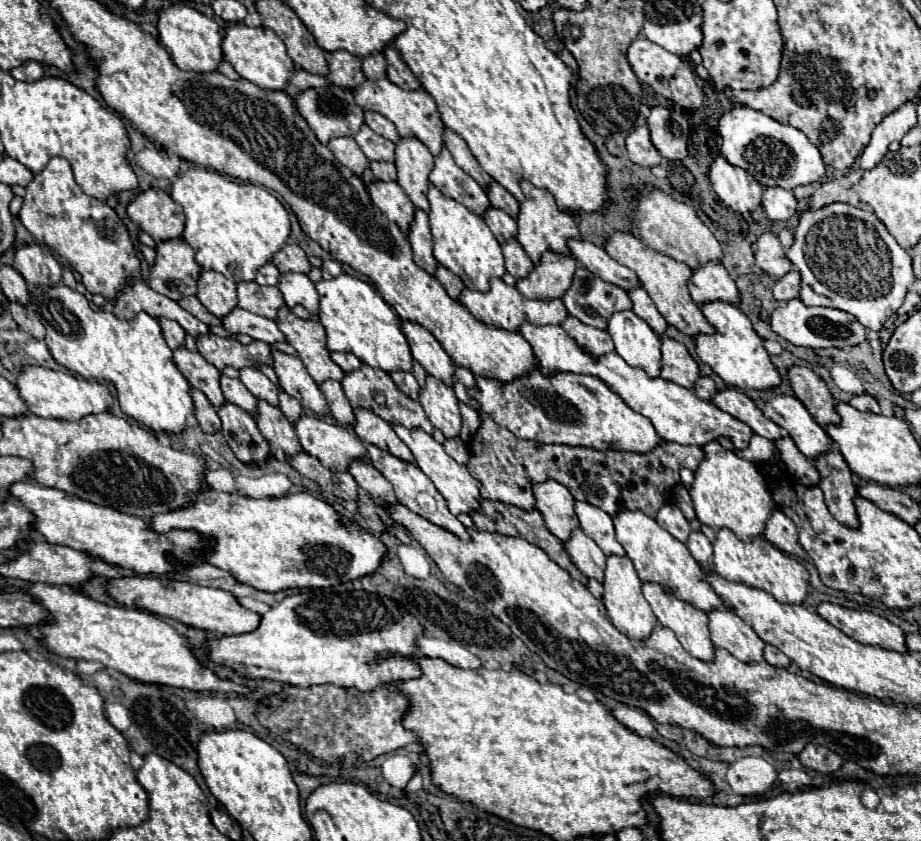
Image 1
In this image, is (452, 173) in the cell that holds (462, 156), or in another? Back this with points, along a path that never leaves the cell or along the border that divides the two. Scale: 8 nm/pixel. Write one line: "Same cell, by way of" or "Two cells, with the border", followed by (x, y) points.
Two cells, with the border (444, 147), (452, 154), (454, 162), (487, 191)

